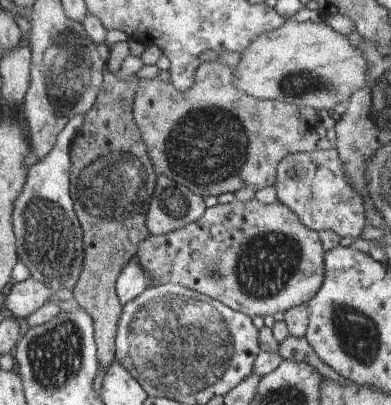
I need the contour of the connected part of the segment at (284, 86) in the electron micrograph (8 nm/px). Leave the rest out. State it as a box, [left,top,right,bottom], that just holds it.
[236,19,368,111]

